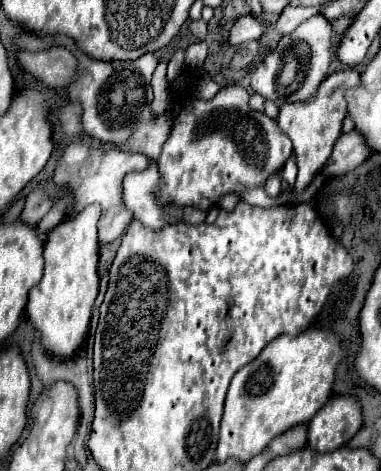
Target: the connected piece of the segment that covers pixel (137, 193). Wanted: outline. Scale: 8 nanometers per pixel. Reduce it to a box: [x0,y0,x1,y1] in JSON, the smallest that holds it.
[122,161,170,231]

